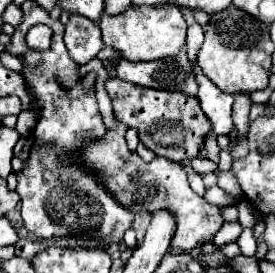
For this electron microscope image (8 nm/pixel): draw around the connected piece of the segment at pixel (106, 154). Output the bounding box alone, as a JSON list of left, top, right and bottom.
[78,123,224,251]

